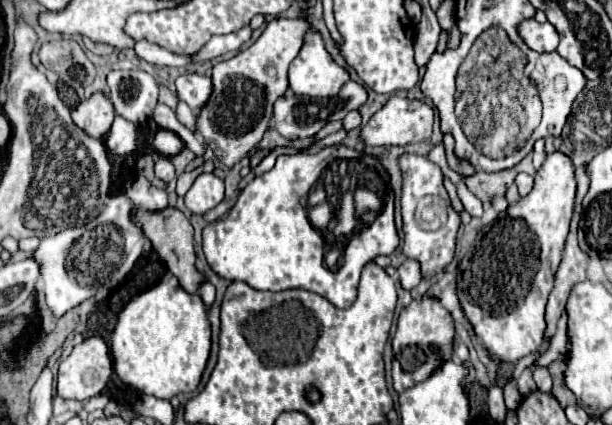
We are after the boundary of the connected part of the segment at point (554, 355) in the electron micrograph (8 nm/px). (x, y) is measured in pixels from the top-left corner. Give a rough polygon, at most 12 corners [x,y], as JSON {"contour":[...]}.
{"contour":[[567,316],[557,324],[549,350],[537,360],[549,366],[553,360],[563,360],[567,354]]}

